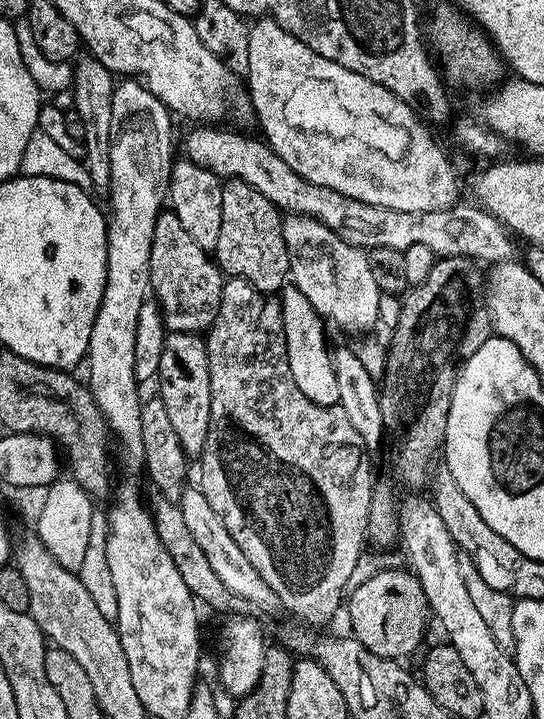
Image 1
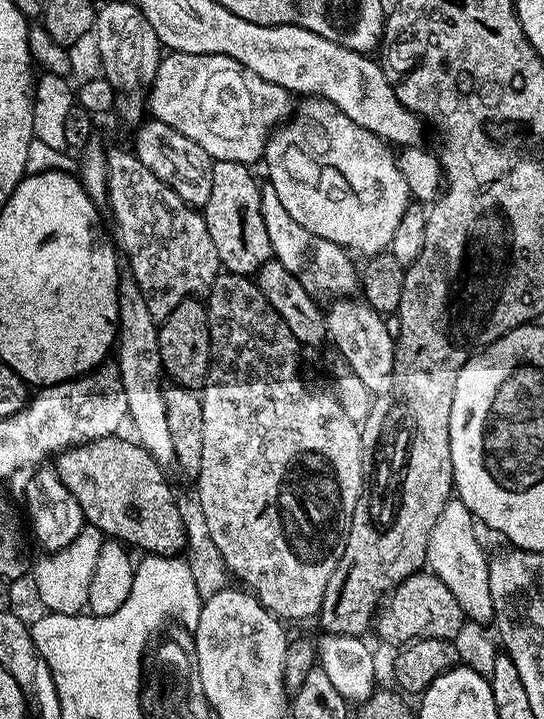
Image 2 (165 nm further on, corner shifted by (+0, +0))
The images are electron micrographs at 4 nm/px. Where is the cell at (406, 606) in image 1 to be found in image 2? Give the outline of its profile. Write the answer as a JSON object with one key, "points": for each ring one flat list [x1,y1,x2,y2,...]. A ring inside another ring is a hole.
{"points":[[421,570,403,580,384,597,374,617,374,632,386,643,396,644,395,646,407,646,413,640,430,638,453,641,465,621,462,606,458,606,458,598,454,598,454,594,446,590,446,586,437,576]]}

